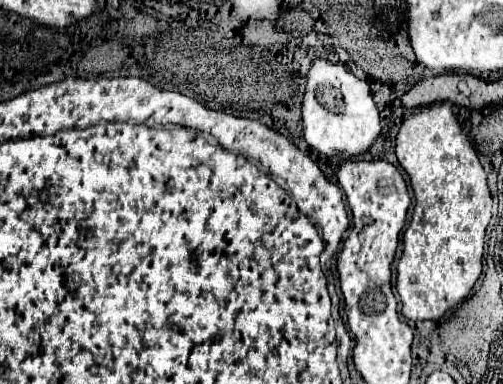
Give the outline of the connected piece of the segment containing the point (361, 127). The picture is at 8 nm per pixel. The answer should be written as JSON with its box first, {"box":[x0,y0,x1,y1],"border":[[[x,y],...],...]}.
{"box":[302,60,382,158],"border":[[[316,60],[308,72],[306,94],[302,102],[302,122],[304,140],[310,148],[318,150],[326,158],[360,158],[382,134],[380,114],[366,80],[360,80],[346,68],[326,60]]]}

